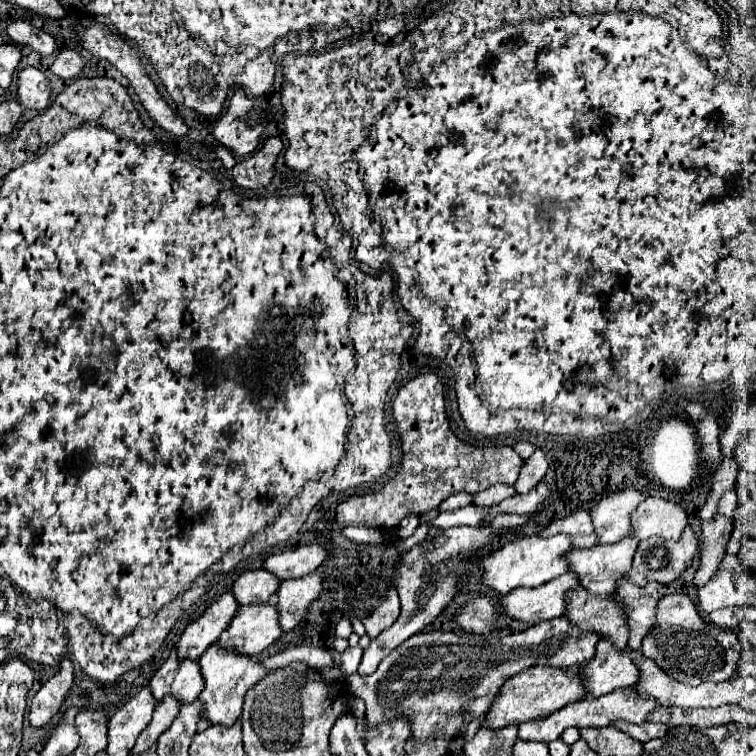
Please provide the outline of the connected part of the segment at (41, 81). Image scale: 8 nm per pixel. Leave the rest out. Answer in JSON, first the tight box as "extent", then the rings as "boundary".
{"extent":[18,68,52,110],"boundary":[[[24,68],[18,80],[18,100],[30,110],[44,110],[50,104],[52,84],[38,68]]]}

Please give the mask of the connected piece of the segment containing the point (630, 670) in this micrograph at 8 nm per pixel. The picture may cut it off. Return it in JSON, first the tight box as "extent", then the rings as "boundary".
{"extent":[580,638,638,698],"boundary":[[[602,638],[596,646],[594,658],[582,666],[580,678],[586,698],[598,698],[602,694],[614,692],[616,688],[626,688],[638,682],[638,668],[630,658],[628,648],[616,650],[608,638]]]}

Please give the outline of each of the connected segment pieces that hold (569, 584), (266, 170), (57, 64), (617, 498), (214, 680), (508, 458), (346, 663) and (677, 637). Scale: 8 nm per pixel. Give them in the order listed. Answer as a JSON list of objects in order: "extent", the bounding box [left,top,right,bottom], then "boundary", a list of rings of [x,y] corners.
[{"extent":[498,572,578,626],"boundary":[[[566,572],[536,588],[518,588],[498,600],[500,614],[526,622],[530,626],[562,616],[566,604],[566,590],[578,586],[572,572]]]},{"extent":[232,138,284,190],"boundary":[[[268,138],[264,146],[254,154],[254,158],[242,160],[232,168],[234,182],[250,190],[260,190],[268,186],[274,178],[274,164],[282,148],[284,146],[280,138]]]},{"extent":[52,50,84,80],"boundary":[[[62,50],[52,64],[52,72],[62,80],[76,78],[84,68],[84,58],[74,50]]]},{"extent":[592,490,646,544],"boundary":[[[622,490],[602,498],[592,510],[592,524],[598,534],[596,544],[614,544],[630,534],[630,514],[646,498],[636,490]]]},{"extent":[198,644,266,726],"boundary":[[[212,644],[202,658],[198,660],[200,668],[202,668],[202,676],[206,680],[206,688],[200,692],[200,700],[204,702],[204,710],[202,716],[206,720],[210,720],[212,724],[224,724],[224,726],[232,726],[240,716],[242,716],[242,700],[244,694],[260,680],[266,676],[266,668],[258,662],[252,660],[250,656],[238,654],[236,650],[224,650],[216,644]]]},{"extent":[336,374,524,530],"boundary":[[[422,374],[404,384],[392,404],[396,430],[402,442],[402,466],[398,474],[378,492],[352,496],[336,508],[340,528],[352,524],[368,524],[380,530],[396,528],[410,514],[426,514],[438,508],[456,492],[478,494],[496,482],[514,484],[524,460],[510,446],[476,448],[460,442],[446,418],[442,382],[436,374]]]},{"extent":[340,645,364,675],"boundary":[[[359,645],[348,647],[342,654],[340,670],[347,675],[355,673],[361,662],[363,652],[364,650]]]},{"extent":[642,594,742,686],"boundary":[[[666,594],[658,600],[656,626],[652,626],[642,640],[642,654],[646,658],[654,660],[678,682],[686,682],[690,686],[698,686],[706,680],[728,680],[734,674],[740,652],[742,644],[738,636],[730,630],[718,630],[716,626],[704,622],[696,612],[694,602],[686,594]]]}]

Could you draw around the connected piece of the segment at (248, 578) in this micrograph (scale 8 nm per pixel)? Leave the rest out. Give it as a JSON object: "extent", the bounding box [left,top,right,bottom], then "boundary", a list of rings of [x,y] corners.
{"extent":[234,570,280,606],"boundary":[[[248,570],[234,582],[234,596],[240,602],[240,606],[246,604],[260,604],[268,602],[270,596],[278,592],[280,578],[270,574],[268,570]]]}

